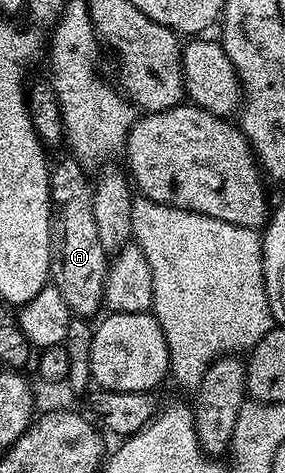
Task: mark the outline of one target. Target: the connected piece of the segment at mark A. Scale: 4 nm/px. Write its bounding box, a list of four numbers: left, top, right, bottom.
[50,155,109,319]

